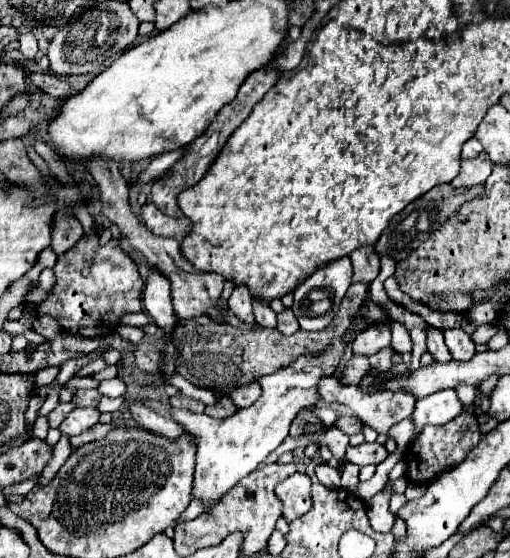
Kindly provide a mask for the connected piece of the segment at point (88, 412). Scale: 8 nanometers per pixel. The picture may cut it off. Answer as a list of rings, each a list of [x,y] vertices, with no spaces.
[[[76,407],[60,425],[60,431],[64,435],[80,435],[86,429],[90,429],[92,425],[98,423],[100,413],[94,407]]]

